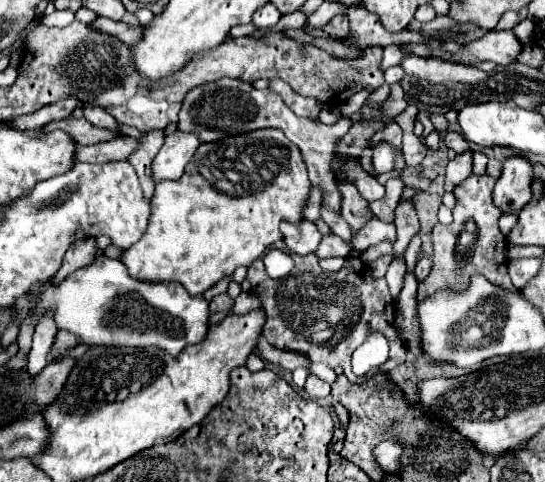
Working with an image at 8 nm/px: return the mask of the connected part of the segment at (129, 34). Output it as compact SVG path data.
M96 17L90 23L90 27L96 29L96 31L112 35L126 45L134 45L134 41L138 41L138 33L142 33L142 27L130 27L122 21L112 21L112 19L106 19L106 17Z

